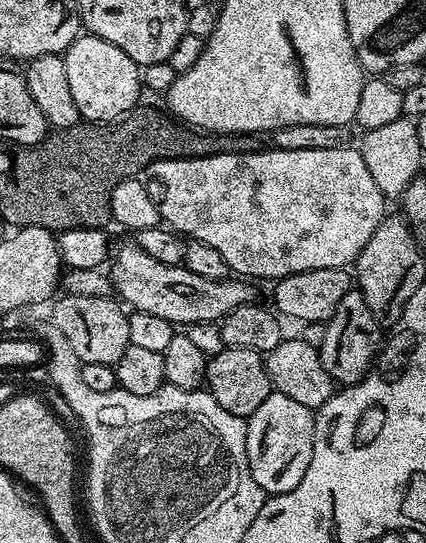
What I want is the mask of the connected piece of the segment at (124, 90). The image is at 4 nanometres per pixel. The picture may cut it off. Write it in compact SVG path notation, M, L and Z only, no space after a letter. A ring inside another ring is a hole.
M81 34L62 53L62 58L65 78L69 78L69 91L73 93L73 102L77 102L77 110L84 121L110 122L135 111L140 103L141 68L125 50L117 50L117 46L105 42L105 38Z

